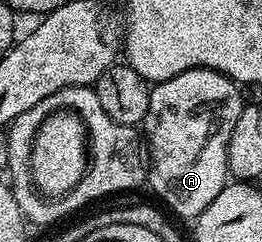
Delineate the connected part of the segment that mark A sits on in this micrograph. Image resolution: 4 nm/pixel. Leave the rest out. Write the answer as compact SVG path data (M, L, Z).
M205 67L178 73L178 77L170 77L151 88L150 109L146 109L142 124L150 160L147 186L152 187L161 199L159 202L173 216L195 221L206 205L228 186L230 133L234 133L238 113L246 105L240 91L243 91L241 84L221 71Z

